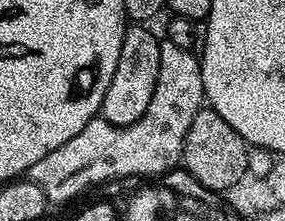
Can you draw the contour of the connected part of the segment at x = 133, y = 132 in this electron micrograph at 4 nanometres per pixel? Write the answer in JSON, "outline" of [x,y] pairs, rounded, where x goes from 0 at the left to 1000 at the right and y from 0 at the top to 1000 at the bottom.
{"outline":[[[586,181],[565,186],[561,249],[554,253],[554,380],[540,380],[540,434],[526,434],[526,489],[470,561],[453,570],[404,570],[386,561],[358,525],[330,529],[274,615],[246,615],[232,652],[189,670],[119,760],[95,778],[95,819],[133,833],[147,869],[165,887],[172,919],[239,914],[249,896],[277,887],[291,860],[365,824],[375,805],[519,805],[530,787],[572,796],[596,769],[621,765],[646,710],[646,656],[653,652],[653,597],[667,597],[667,561],[681,525],[719,475],[716,385],[709,380],[709,308],[698,258],[674,226],[625,217]]]}

